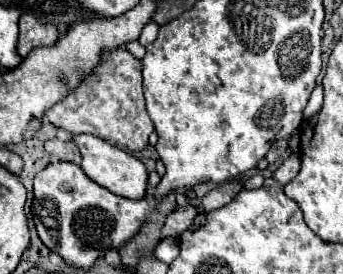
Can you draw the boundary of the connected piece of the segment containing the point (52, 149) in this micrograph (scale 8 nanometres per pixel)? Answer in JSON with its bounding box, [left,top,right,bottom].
[45,139,81,165]

